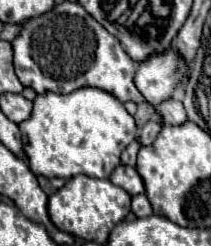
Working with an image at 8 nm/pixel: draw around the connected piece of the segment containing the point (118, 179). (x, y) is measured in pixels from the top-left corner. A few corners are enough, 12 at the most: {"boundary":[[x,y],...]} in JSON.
{"boundary":[[123,164],[109,180],[131,196],[143,194],[143,180],[137,170]]}

